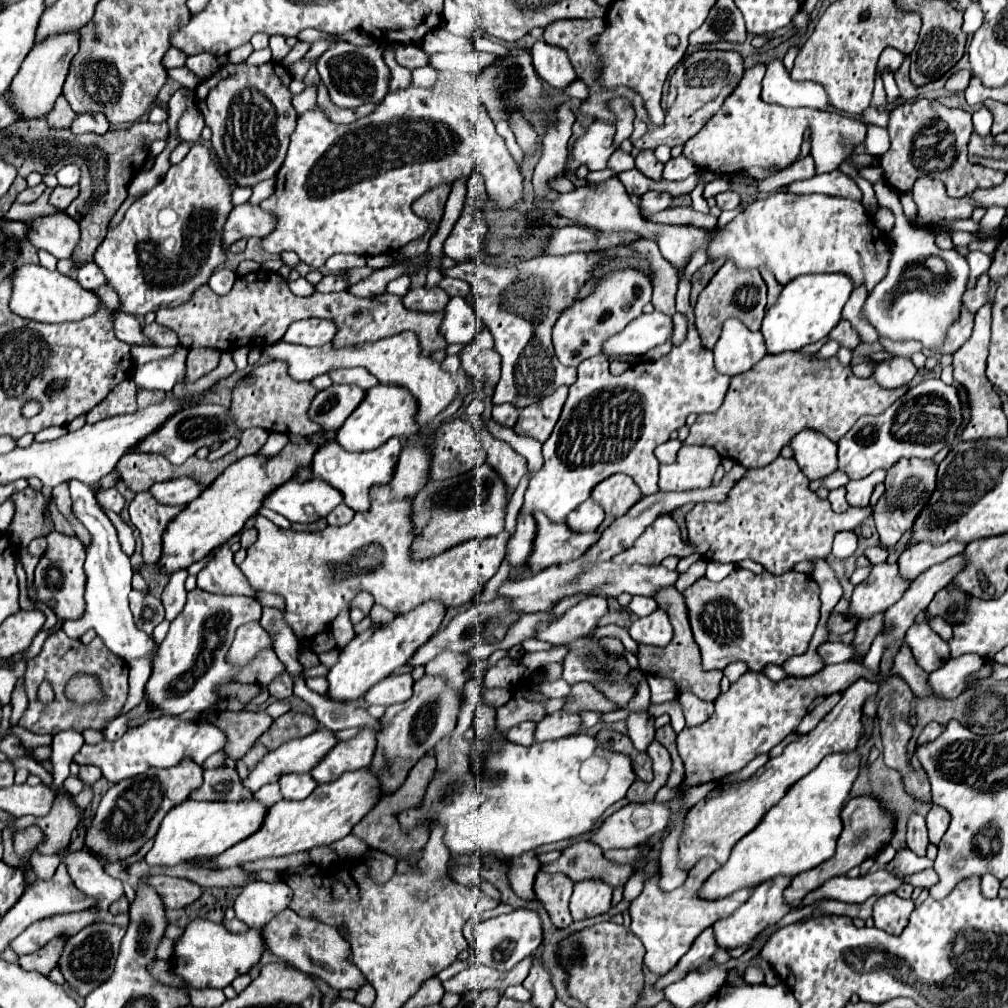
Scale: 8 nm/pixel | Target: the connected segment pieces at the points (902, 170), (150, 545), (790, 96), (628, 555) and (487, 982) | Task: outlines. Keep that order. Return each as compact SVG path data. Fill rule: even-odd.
M915 100L911 104L901 104L891 110L889 118L889 138L891 148L881 156L881 168L885 170L885 180L899 192L913 188L915 180L921 176L939 178L947 186L947 194L953 198L967 196L979 188L993 188L1005 180L1005 174L985 166L975 166L967 160L967 142L973 130L971 114L965 110L953 110L939 102Z
M149 490L139 492L129 504L131 524L139 530L143 540L143 558L147 564L157 564L161 558L161 536L167 524L185 510L183 504L165 506L159 504Z
M773 60L767 66L765 78L763 78L763 90L761 100L767 104L779 104L779 106L803 106L803 108L817 108L817 110L829 110L827 94L823 86L815 82L795 82L787 74L781 60Z
M659 516L631 546L631 550L623 550L621 554L613 556L611 560L615 564L661 564L667 556L683 558L691 554L693 548L689 542L681 540L681 532L677 522L671 516Z
M525 958L523 962L519 962L519 966L515 966L515 970L509 970L509 972L497 972L487 966L471 964L463 972L449 978L443 984L443 988L445 988L445 992L455 992L455 994L463 994L467 990L487 990L487 988L505 990L509 986L521 984L527 978L531 960L533 958Z

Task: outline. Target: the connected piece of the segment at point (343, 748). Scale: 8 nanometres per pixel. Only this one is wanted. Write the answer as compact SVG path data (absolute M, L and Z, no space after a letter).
M371 728L361 730L351 740L339 742L339 746L335 746L335 750L331 750L331 754L327 754L327 758L323 758L323 762L319 762L315 770L311 770L311 776L319 784L325 784L337 780L343 772L367 768L373 760L375 746L377 746L375 730Z

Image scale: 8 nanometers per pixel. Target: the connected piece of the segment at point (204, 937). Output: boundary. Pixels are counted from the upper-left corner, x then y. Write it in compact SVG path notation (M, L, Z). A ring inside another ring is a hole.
M197 918L193 920L183 936L175 942L175 974L183 976L193 988L225 988L237 976L247 974L259 964L265 952L261 930L247 930L243 934L231 934L223 924Z

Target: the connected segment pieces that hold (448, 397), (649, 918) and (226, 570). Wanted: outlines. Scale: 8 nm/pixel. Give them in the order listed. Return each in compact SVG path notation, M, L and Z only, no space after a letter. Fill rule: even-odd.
M409 330L399 332L395 336L381 338L375 344L357 344L357 346L343 346L343 348L335 348L333 344L325 344L321 348L307 348L307 346L287 344L281 340L273 346L267 346L265 354L271 356L273 360L287 362L289 374L301 382L311 382L315 376L329 374L331 370L337 370L337 368L361 366L369 370L369 374L373 374L381 384L395 384L395 386L409 388L409 392L419 402L419 418L417 418L419 432L423 432L429 426L429 422L453 402L457 394L457 384L453 382L453 376L445 372L441 364L435 362L431 356L423 356L419 338Z
M703 858L701 862L695 864L695 868L689 872L687 880L683 886L679 886L673 892L661 892L657 886L657 878L651 878L641 896L637 896L631 902L629 908L629 916L631 916L631 932L645 942L645 964L651 972L655 974L667 974L679 960L681 956L691 948L693 940L709 926L713 926L719 918L729 916L731 910L737 910L743 902L747 902L747 898L751 896L751 890L743 888L727 898L721 900L703 900L697 892L703 886L703 882L707 880L707 876L715 870L719 870L719 862L715 862L715 858ZM659 898L661 898L661 910L659 910Z
M227 544L215 554L209 566L199 572L197 588L207 590L211 594L237 594L249 598L257 596L257 590L249 586L247 578L243 578L241 570L235 566L233 552Z

